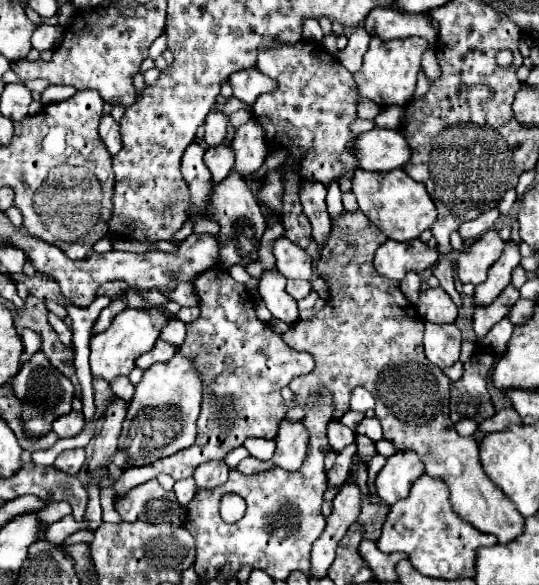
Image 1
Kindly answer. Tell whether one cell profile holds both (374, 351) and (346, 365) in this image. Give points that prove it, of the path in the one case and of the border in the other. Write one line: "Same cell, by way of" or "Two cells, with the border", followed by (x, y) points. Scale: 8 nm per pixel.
Same cell, by way of (360, 355)

